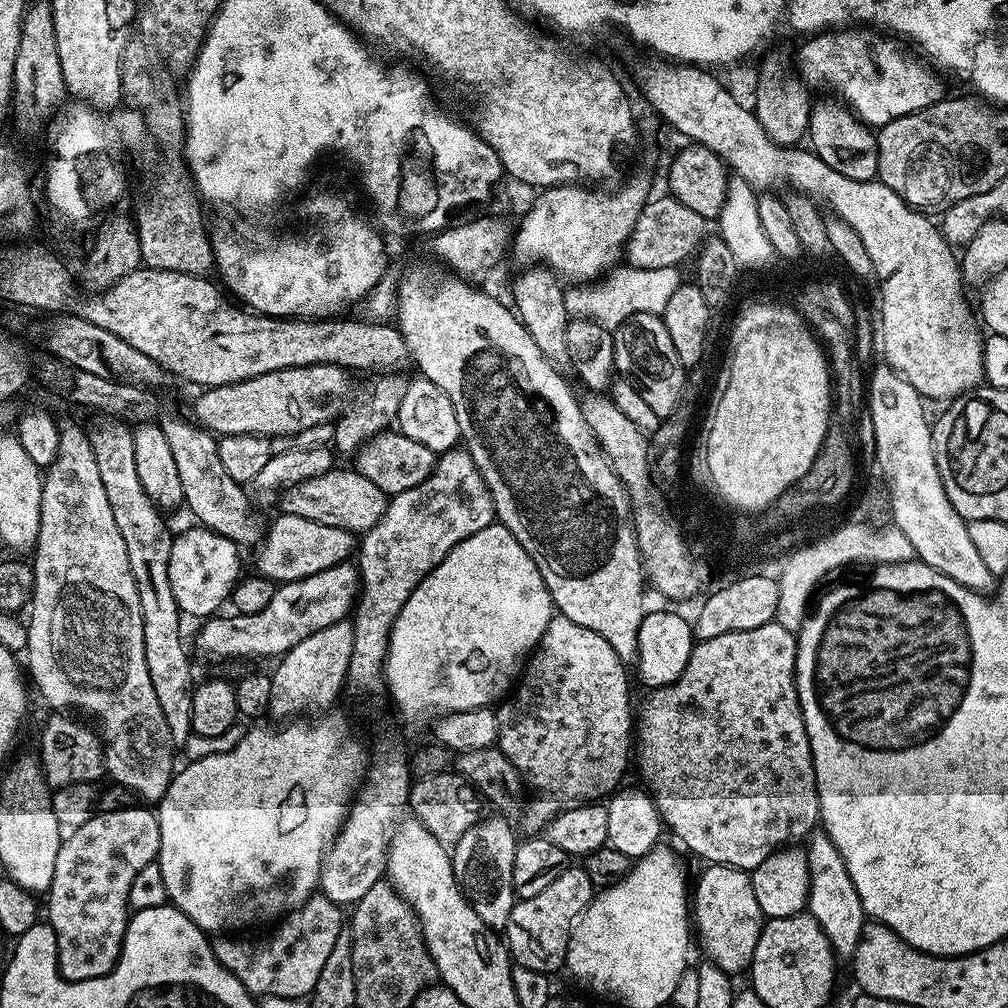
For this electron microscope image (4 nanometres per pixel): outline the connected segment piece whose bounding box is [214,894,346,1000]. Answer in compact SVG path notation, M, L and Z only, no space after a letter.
M314 894L306 903L304 903L300 908L296 909L296 911L289 913L287 916L283 917L283 919L281 919L279 923L277 923L275 927L273 927L277 928L273 930L272 936L266 937L265 940L258 941L257 944L251 944L251 942L248 940L224 940L228 938L217 939L220 941L215 941L214 944L216 957L218 958L218 962L223 966L223 968L225 968L226 970L230 970L235 974L235 976L238 977L238 979L242 982L242 986L244 987L244 989L252 993L253 997L263 998L265 996L281 996L282 998L290 998L291 1000L311 997L311 992L315 990L316 983L319 982L320 975L323 974L324 967L327 966L328 959L331 958L332 951L335 950L336 943L338 943L340 940L340 931L342 931L343 928L345 931L346 916L345 913L343 916L343 914L340 912L343 912L341 905L330 902L330 898L326 898L322 894Z

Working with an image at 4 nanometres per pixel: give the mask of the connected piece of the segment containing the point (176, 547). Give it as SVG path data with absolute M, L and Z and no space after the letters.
M195 526L177 535L170 550L170 590L174 590L174 602L178 602L185 617L208 618L219 613L231 597L233 588L241 579L241 549L225 536L211 532L209 528Z

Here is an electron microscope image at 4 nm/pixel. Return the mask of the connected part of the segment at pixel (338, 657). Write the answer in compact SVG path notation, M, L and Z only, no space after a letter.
M345 618L339 620L334 626L326 626L326 630L318 630L318 634L310 634L310 638L302 638L302 642L298 642L298 646L294 646L284 656L279 657L276 669L270 672L272 678L272 685L270 686L270 706L268 707L269 713L275 714L275 712L296 712L292 714L316 714L319 708L328 708L336 699L340 696L340 691L345 691L346 681L348 679L348 667L350 666L350 654L354 654L354 630L352 629L353 621Z

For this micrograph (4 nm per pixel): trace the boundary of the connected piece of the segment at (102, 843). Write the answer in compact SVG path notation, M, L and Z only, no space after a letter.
M151 807L97 811L60 842L54 878L46 893L46 923L54 930L58 966L66 980L89 980L111 972L128 929L128 895L134 874L160 855L160 822Z

